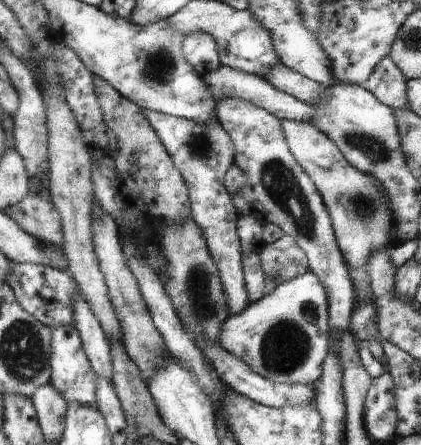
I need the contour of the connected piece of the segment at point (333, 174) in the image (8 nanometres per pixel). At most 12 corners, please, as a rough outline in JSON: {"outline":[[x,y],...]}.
{"outline":[[285,119],[286,142],[330,212],[357,300],[394,229],[375,178],[322,130]]}

